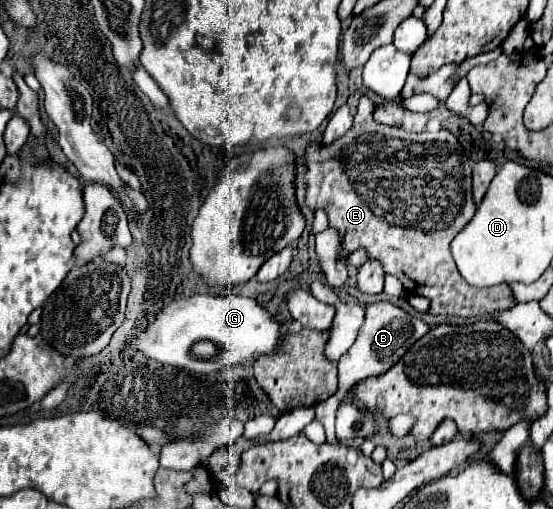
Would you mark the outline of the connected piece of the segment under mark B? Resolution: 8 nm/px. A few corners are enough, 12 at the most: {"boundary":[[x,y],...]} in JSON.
{"boundary":[[391,302],[365,308],[355,344],[339,358],[339,390],[314,406],[327,442],[347,392],[385,374],[427,334]]}

